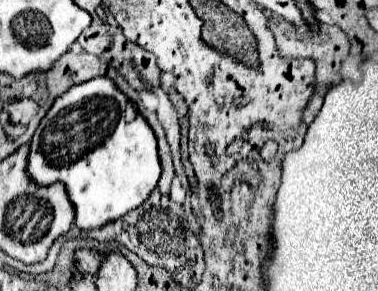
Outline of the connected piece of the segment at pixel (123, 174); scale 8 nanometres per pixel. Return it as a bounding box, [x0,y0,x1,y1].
[28,77,160,229]

